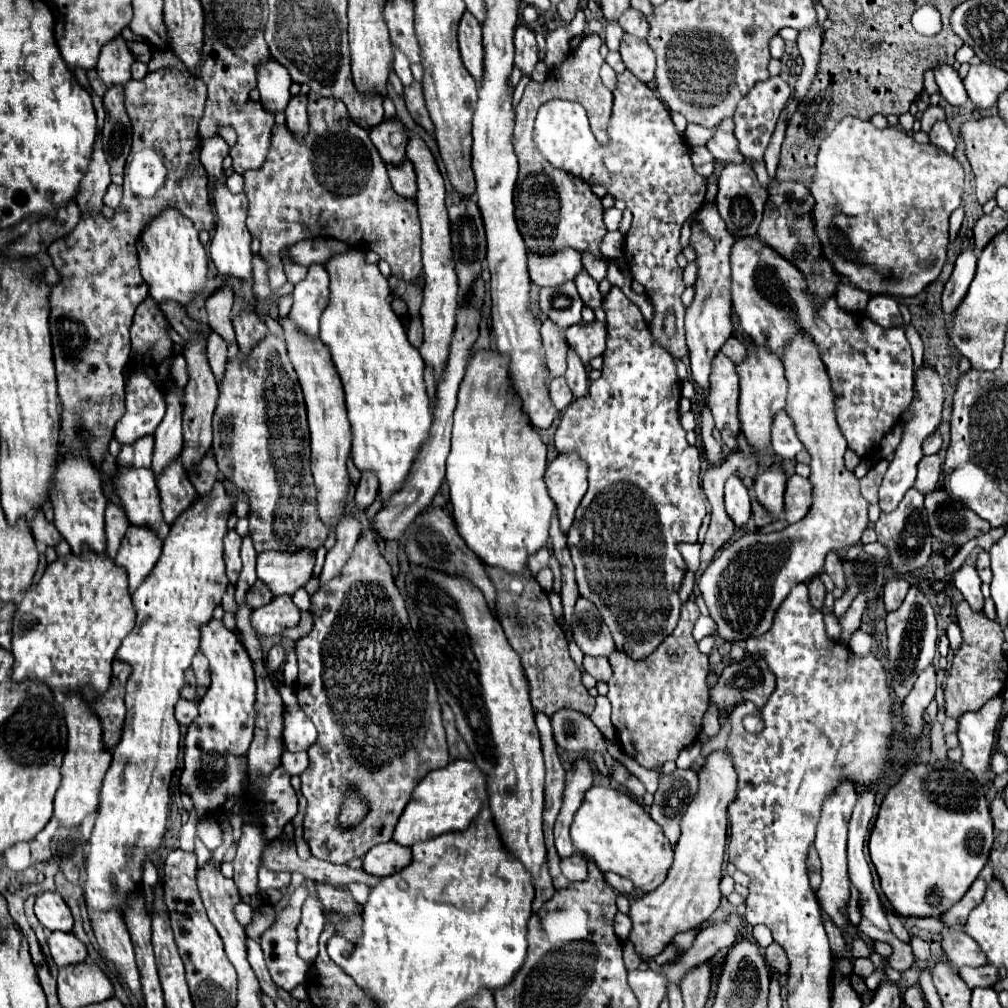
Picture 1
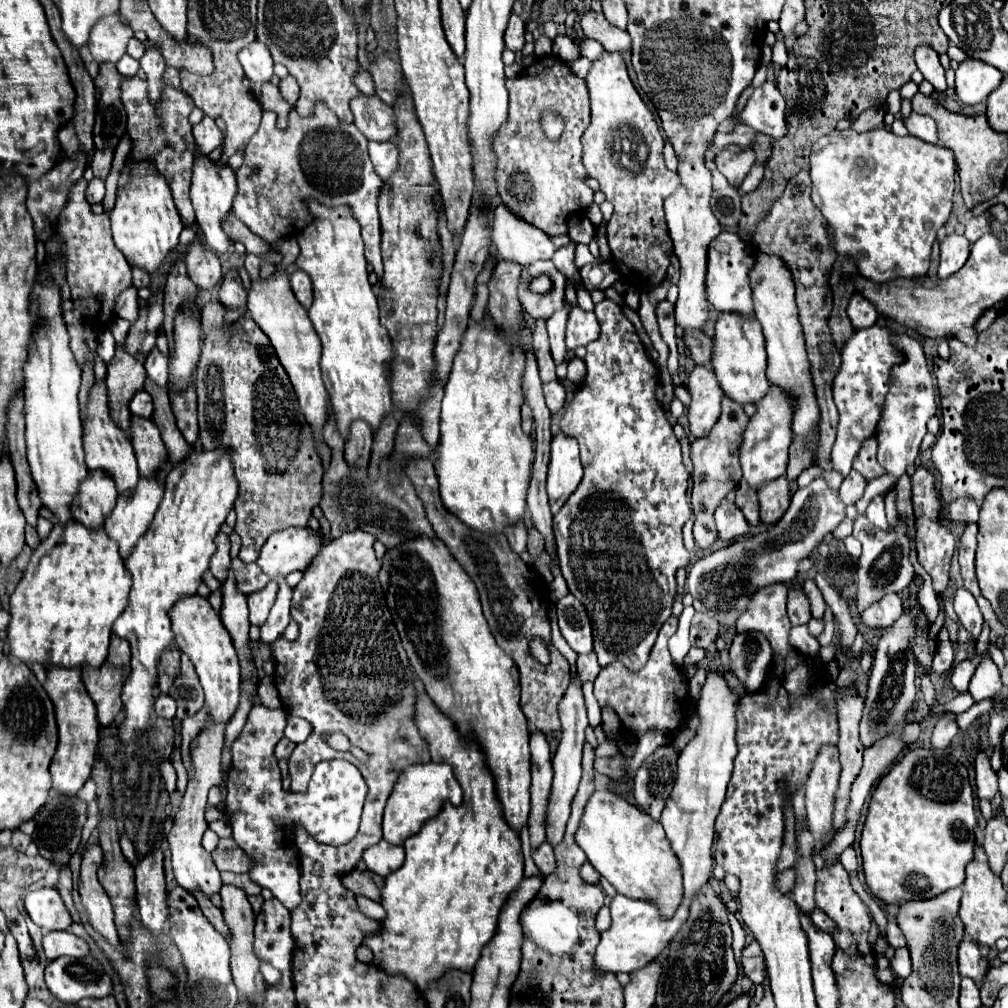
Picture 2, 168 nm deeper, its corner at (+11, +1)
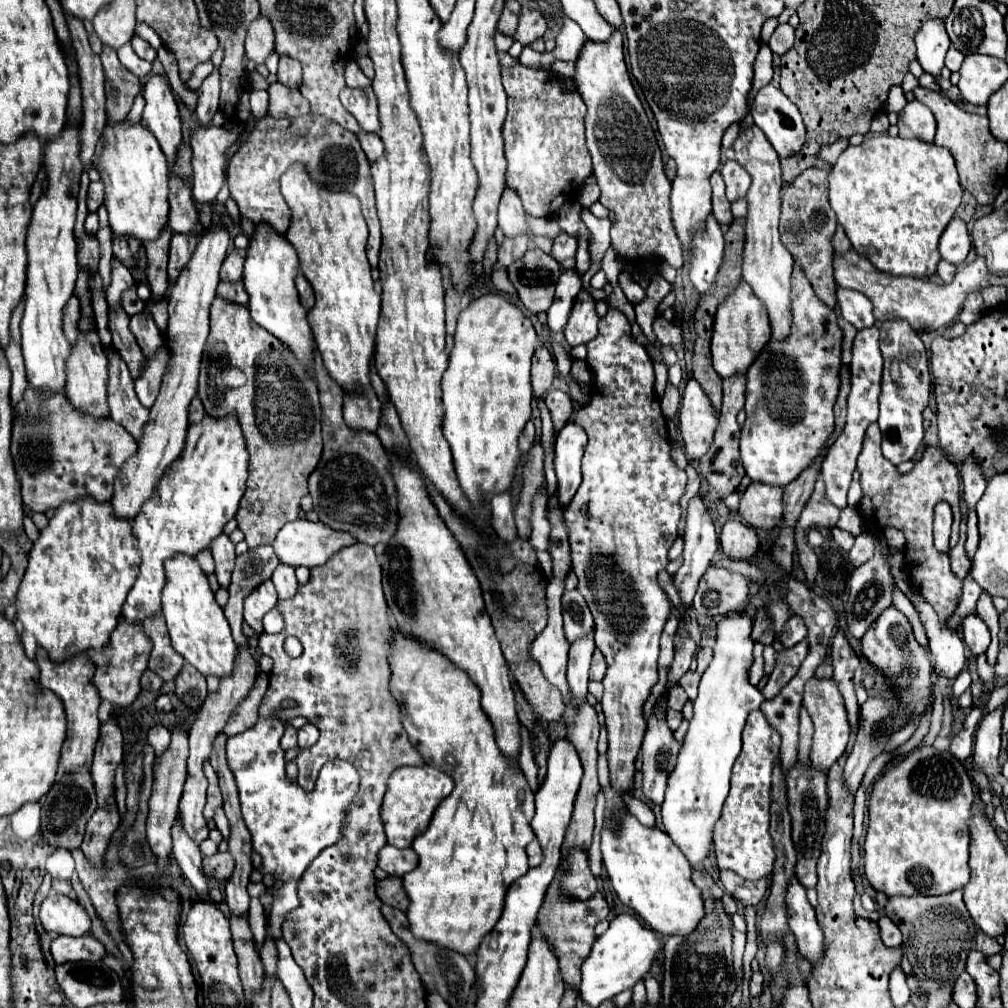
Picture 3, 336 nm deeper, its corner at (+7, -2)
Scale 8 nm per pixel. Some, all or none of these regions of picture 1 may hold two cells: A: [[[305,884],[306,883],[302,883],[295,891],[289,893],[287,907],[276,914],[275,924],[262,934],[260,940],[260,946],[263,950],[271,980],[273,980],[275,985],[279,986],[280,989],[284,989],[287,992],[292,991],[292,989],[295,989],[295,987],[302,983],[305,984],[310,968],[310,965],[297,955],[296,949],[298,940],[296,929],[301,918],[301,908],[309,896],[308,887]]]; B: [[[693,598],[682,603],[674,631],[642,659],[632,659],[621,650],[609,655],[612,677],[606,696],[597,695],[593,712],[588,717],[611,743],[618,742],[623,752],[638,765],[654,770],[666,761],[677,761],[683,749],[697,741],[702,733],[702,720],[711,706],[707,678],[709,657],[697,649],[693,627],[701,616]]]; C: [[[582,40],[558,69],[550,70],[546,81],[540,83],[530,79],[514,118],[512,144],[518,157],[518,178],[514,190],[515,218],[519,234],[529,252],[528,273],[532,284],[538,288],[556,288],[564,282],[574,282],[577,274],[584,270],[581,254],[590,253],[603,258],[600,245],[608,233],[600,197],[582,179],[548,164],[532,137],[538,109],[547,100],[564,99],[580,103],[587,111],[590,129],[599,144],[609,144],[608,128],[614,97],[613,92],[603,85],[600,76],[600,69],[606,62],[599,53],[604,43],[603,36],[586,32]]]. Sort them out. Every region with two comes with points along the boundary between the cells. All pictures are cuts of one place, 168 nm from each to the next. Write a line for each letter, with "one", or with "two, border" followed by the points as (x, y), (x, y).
A: one
B: two, border (606, 695), (611, 706), (609, 718), (615, 731), (616, 741)
C: two, border (529, 253), (549, 255), (570, 247), (580, 254)

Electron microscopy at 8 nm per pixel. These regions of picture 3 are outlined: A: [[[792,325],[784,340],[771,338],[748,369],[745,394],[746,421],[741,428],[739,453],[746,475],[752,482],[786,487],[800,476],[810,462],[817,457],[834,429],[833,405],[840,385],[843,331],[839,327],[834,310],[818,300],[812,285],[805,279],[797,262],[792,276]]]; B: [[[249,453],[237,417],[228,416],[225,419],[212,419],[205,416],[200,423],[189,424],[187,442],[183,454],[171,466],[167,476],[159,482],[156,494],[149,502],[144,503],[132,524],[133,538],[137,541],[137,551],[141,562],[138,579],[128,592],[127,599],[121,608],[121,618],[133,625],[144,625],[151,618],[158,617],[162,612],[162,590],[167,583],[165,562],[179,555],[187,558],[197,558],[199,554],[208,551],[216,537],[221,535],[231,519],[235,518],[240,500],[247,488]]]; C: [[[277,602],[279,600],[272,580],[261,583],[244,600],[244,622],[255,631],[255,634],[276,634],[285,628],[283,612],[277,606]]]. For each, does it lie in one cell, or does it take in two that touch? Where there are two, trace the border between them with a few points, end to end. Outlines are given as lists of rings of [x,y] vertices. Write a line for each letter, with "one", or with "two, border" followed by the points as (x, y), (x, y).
A: one
B: one
C: two, border (276, 606), (262, 618), (263, 631)

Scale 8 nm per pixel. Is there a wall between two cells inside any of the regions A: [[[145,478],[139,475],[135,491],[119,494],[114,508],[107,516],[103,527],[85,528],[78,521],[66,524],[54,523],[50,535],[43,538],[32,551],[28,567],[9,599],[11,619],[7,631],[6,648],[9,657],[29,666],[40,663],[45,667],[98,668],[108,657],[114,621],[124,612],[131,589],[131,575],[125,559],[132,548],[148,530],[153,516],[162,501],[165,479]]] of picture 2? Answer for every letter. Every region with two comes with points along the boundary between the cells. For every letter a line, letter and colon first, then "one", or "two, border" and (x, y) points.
A: two, border (103, 527), (107, 535), (115, 541), (119, 554), (124, 559)

